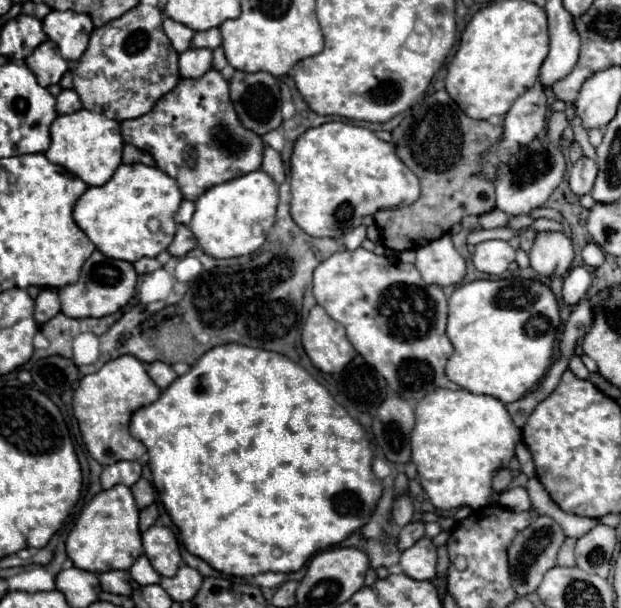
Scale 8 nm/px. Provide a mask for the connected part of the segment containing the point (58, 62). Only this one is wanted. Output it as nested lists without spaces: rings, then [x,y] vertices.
[[[45,40],[41,46],[37,46],[37,50],[29,58],[25,58],[25,64],[29,66],[29,70],[33,70],[37,82],[45,88],[57,84],[67,72],[67,60],[61,58],[57,44],[51,40]]]

